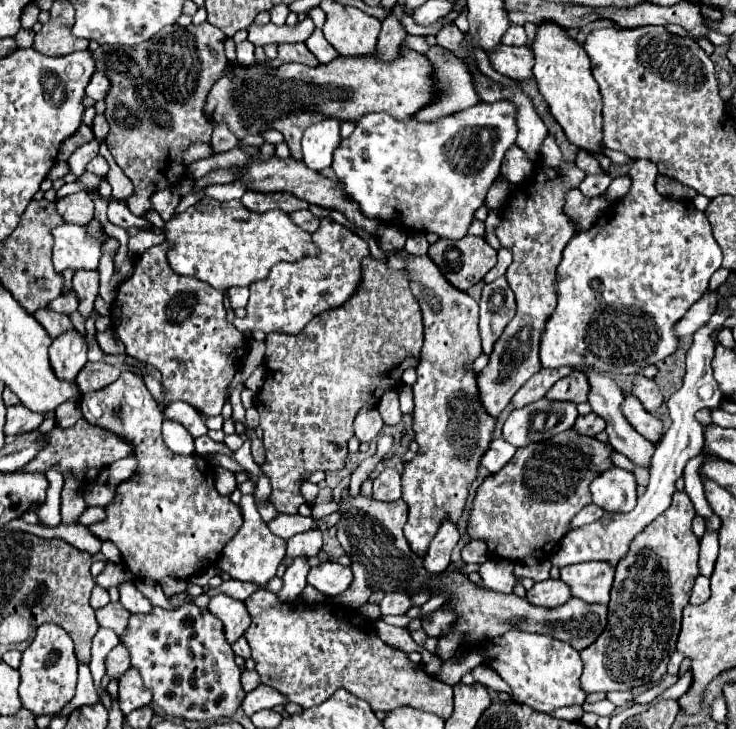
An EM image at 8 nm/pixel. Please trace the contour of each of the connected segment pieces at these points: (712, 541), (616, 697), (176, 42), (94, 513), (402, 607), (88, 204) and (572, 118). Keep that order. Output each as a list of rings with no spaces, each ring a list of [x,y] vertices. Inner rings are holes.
[[[718,533],[712,535],[704,535],[702,543],[700,543],[700,575],[710,577],[714,563],[716,563],[716,555],[718,555]]]
[[[624,691],[624,693],[608,693],[606,699],[610,699],[616,707],[630,707],[632,705],[632,693]]]
[[[208,23],[200,27],[174,25],[160,41],[150,39],[134,47],[102,45],[94,51],[94,59],[98,71],[104,71],[112,81],[104,113],[110,123],[106,145],[118,167],[134,185],[134,193],[126,199],[126,205],[134,215],[142,217],[152,209],[150,197],[156,191],[184,177],[184,151],[192,143],[210,141],[212,125],[206,121],[202,109],[210,85],[218,81],[226,69],[224,33]],[[126,59],[140,69],[140,75],[130,75]]]
[[[88,507],[78,517],[78,523],[80,525],[92,525],[92,523],[98,523],[98,521],[104,521],[104,519],[106,519],[106,511],[102,507]]]
[[[390,591],[384,595],[384,599],[380,601],[380,611],[382,615],[406,615],[406,611],[412,607],[412,601],[408,595],[398,593],[398,591]]]
[[[88,193],[68,195],[56,201],[56,209],[64,221],[76,223],[76,225],[88,225],[94,215],[94,203]]]
[[[542,23],[538,27],[532,51],[536,57],[532,73],[538,81],[542,97],[546,99],[548,107],[552,107],[552,117],[564,129],[566,139],[578,149],[602,153],[602,95],[590,73],[590,59],[586,57],[582,45],[570,39],[562,27]]]

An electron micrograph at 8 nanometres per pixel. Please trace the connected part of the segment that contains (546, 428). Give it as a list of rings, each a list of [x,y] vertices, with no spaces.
[[[536,401],[510,413],[502,435],[514,447],[524,447],[534,441],[544,441],[566,429],[572,429],[578,417],[572,401]]]

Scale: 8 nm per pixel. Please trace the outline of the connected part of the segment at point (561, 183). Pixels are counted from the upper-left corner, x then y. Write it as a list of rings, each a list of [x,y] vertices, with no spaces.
[[[548,135],[540,145],[532,175],[512,187],[502,207],[502,221],[494,229],[494,233],[500,243],[508,251],[512,251],[514,257],[512,265],[506,271],[506,281],[516,295],[516,315],[506,325],[502,337],[496,341],[494,351],[490,353],[488,367],[478,375],[482,405],[492,417],[498,417],[500,411],[510,403],[512,395],[524,385],[524,381],[540,369],[538,345],[542,339],[542,325],[546,325],[546,317],[550,317],[550,313],[554,311],[558,295],[556,267],[560,265],[562,249],[576,233],[574,221],[570,221],[564,213],[566,193],[578,187],[584,177],[586,173],[568,163],[554,137]]]

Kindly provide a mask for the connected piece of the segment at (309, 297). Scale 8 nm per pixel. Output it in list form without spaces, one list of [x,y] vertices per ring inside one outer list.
[[[324,217],[320,229],[312,235],[312,241],[322,249],[318,257],[304,257],[296,263],[278,263],[270,277],[250,285],[248,315],[244,319],[234,319],[238,331],[248,333],[260,329],[264,333],[300,333],[312,317],[318,313],[340,307],[346,303],[360,283],[360,263],[370,255],[368,243],[354,235],[350,229],[338,225],[330,217]]]

